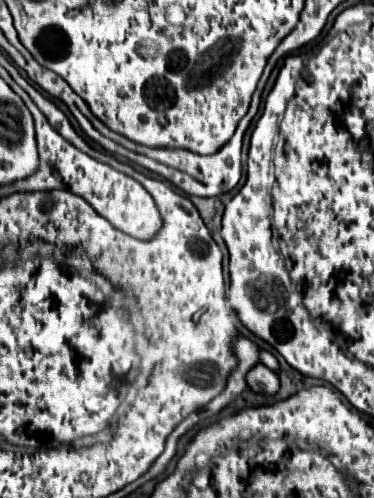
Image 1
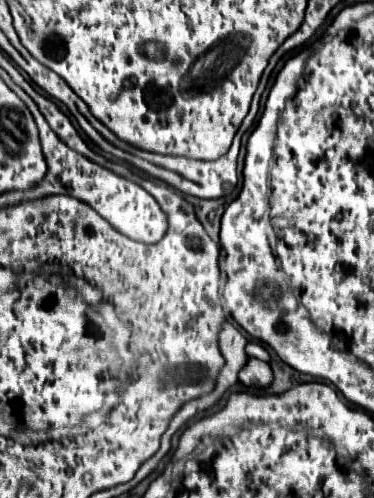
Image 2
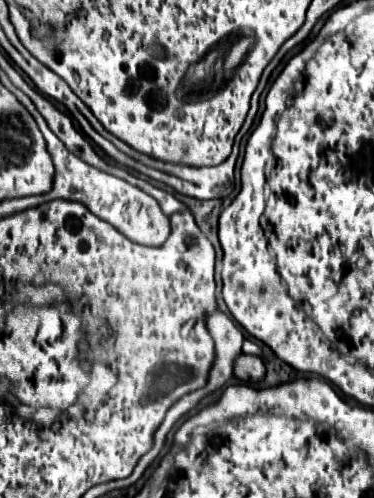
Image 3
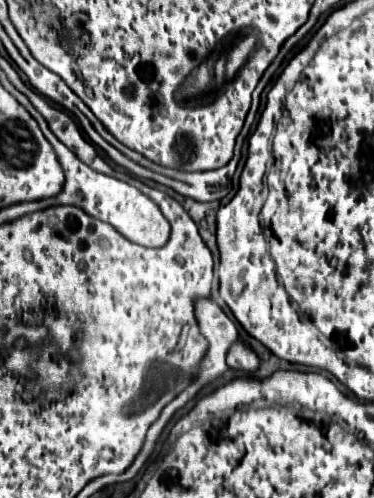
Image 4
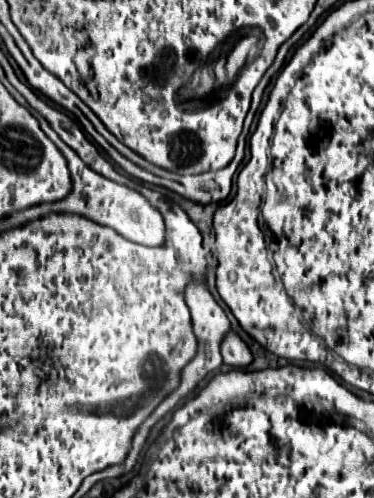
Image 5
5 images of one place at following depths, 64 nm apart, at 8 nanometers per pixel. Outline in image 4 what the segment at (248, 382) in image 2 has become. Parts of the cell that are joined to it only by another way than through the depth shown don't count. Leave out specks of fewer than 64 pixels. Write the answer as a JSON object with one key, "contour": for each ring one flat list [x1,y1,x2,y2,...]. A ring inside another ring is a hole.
{"contour":[[234,342,226,354,226,362,236,372,254,372,258,368,258,356,242,342]]}

